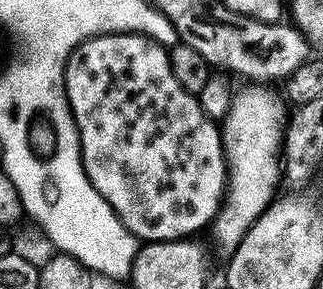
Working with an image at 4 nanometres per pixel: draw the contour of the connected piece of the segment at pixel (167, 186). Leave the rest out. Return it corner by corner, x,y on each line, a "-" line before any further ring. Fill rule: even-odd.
115,33
113,35
95,35
93,39
86,39
74,52
66,63
66,96
70,102
70,112
74,115
74,129
76,141
82,146
82,168
90,178
90,184
96,188
108,201
108,205
138,241
152,243
165,243
167,241
182,241
193,231
198,231
202,226
209,224
218,213
218,208
226,187
226,156
222,154
222,132
217,122
206,116
204,108
198,104
199,100
180,89
180,81
172,77
172,65
167,48
148,35
137,33

